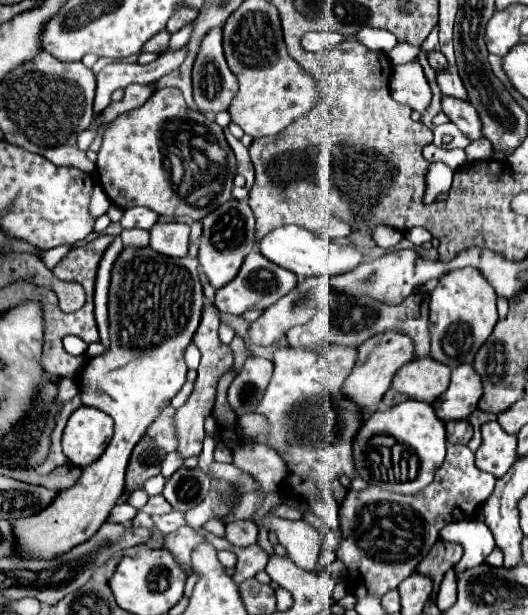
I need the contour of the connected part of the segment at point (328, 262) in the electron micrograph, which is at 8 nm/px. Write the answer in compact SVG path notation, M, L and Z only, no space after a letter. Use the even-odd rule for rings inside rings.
M284 225L284 227L270 231L266 237L262 237L258 241L258 251L272 263L296 273L300 279L314 277L314 275L322 275L322 277L340 275L340 273L354 269L362 261L358 249L354 245L338 245L338 243L326 241L298 225Z

